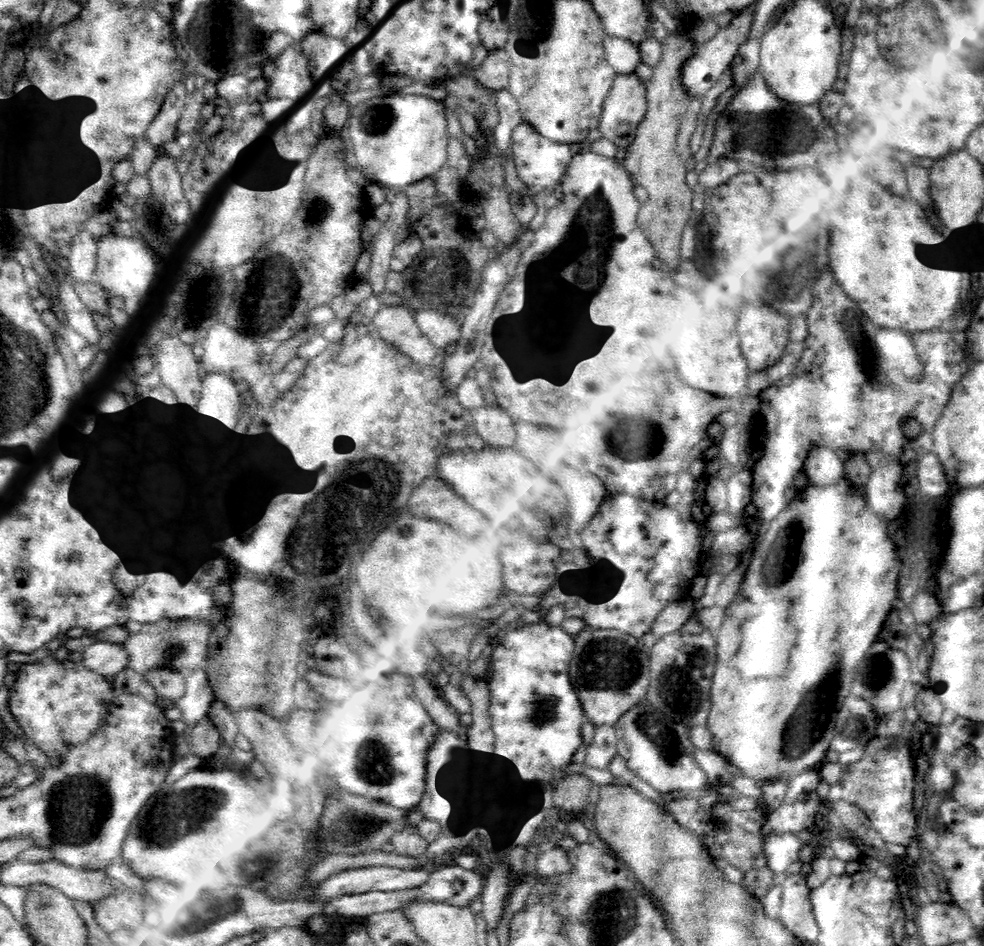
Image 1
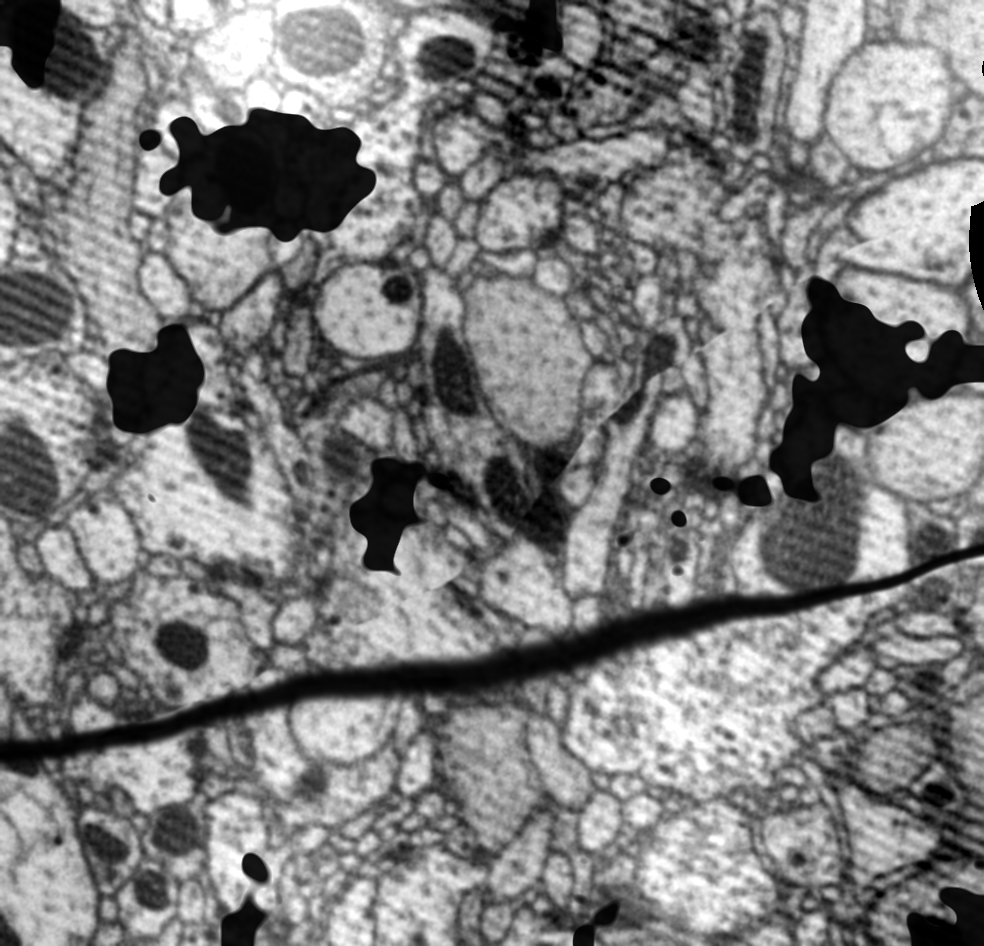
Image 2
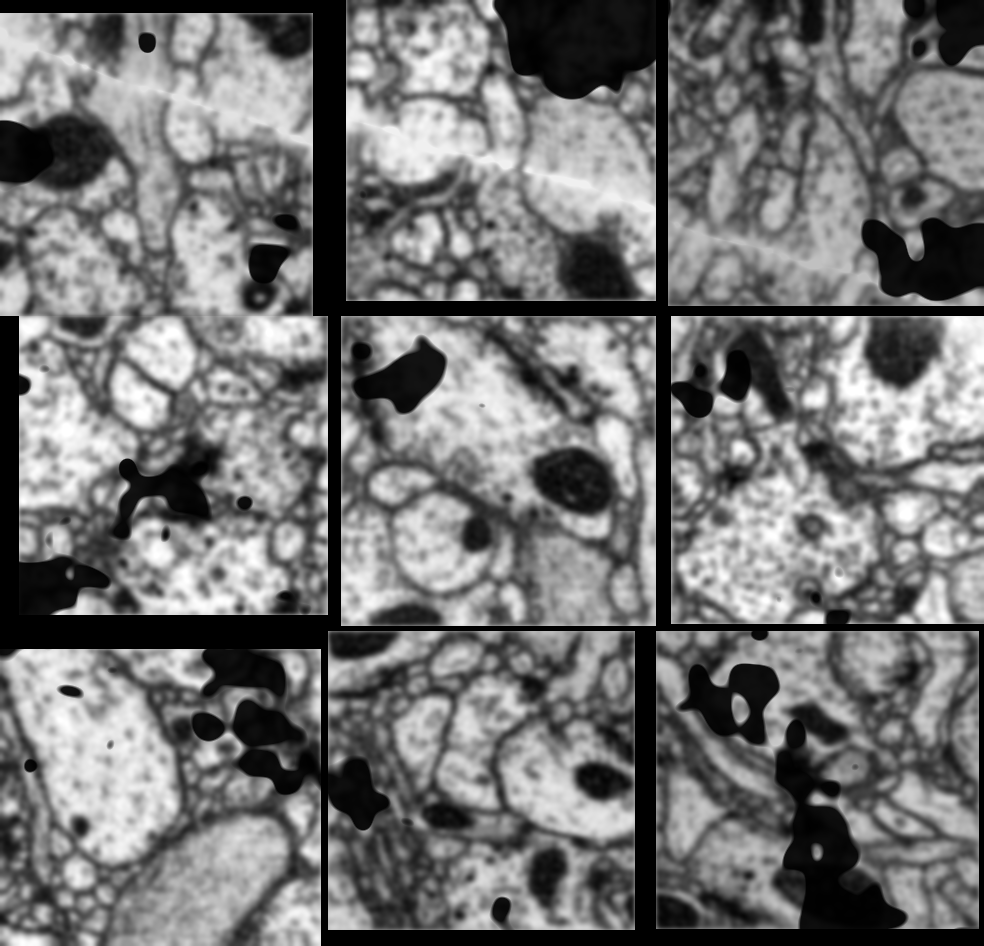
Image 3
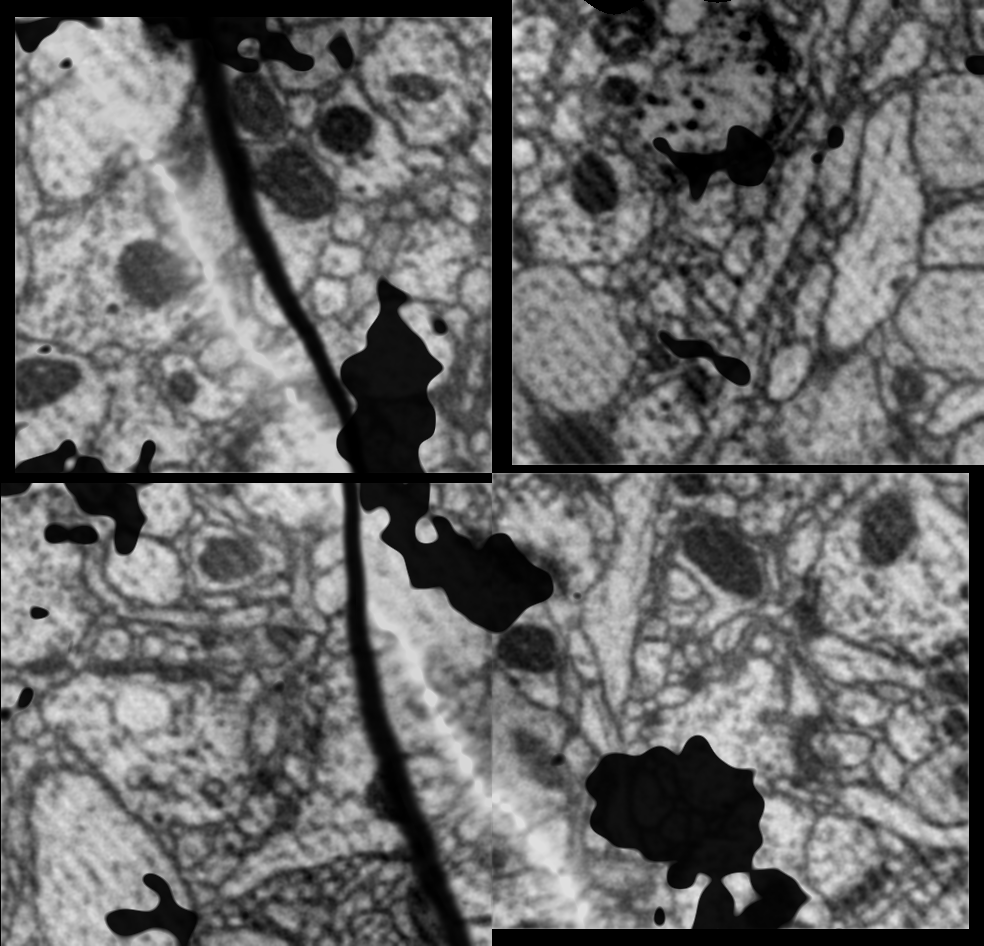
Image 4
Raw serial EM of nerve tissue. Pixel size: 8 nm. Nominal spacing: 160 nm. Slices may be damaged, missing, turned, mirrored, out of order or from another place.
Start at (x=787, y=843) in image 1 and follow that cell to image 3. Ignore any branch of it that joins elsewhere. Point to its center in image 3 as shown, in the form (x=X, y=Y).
(x=75, y=871)

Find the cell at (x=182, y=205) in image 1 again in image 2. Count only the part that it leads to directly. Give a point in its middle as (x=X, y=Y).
(x=646, y=299)

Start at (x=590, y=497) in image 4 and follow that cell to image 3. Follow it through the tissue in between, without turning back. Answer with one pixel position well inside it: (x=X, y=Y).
(x=649, y=367)

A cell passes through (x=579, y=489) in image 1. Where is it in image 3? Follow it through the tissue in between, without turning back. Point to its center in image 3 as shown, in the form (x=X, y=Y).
(x=289, y=538)

